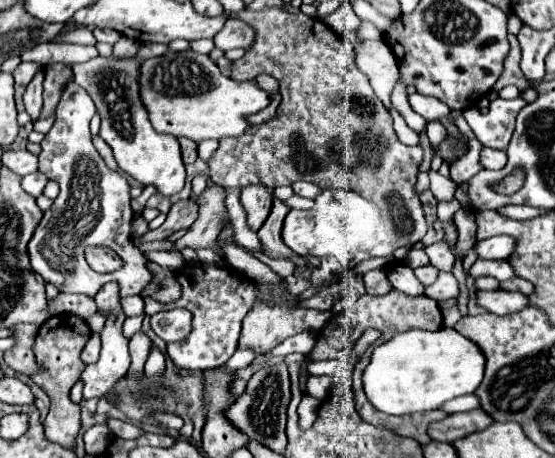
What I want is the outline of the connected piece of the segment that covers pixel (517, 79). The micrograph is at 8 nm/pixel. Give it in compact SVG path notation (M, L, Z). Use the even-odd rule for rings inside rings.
M509 35L509 43L511 43L511 51L505 59L505 69L501 73L501 77L495 83L495 91L501 91L505 85L515 85L519 87L519 91L525 91L529 87L529 81L523 77L521 69L519 69L519 61L521 61L521 47L517 43L517 37Z

